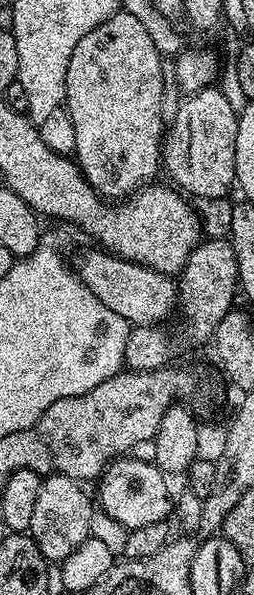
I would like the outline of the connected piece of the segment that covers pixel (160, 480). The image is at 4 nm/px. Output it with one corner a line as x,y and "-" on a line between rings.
125,455
120,459
114,459
105,467
96,482
96,500
101,500
100,512
113,517
126,531
132,531
139,527
147,527
151,523
165,521
174,512
175,501
169,497
169,485
166,474
157,468
155,464
134,461
131,456

